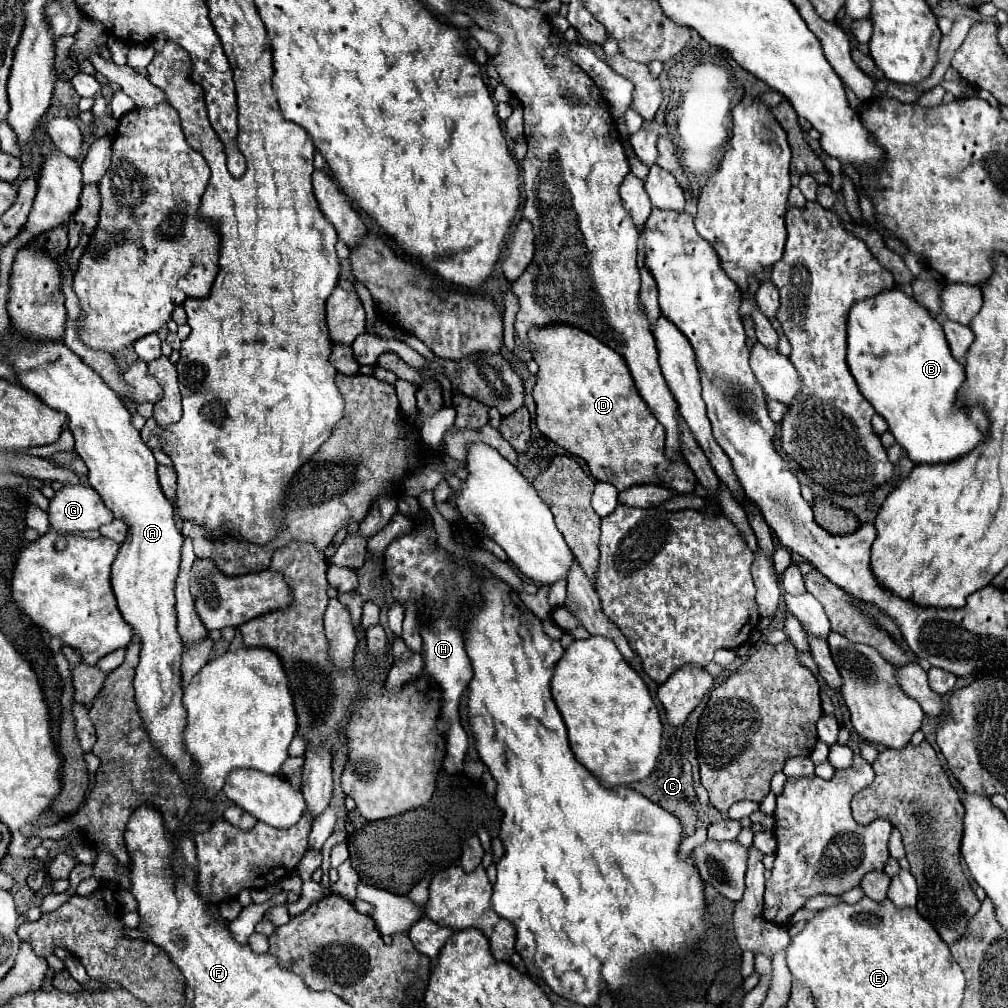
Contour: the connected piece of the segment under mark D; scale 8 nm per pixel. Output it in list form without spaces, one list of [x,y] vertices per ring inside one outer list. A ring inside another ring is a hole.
[[[550,324],[528,332],[538,376],[532,390],[536,402],[536,426],[558,446],[586,460],[594,480],[612,484],[618,492],[636,484],[662,484],[676,492],[694,492],[696,478],[686,462],[672,462],[664,456],[664,428],[654,418],[642,396],[638,394],[624,358],[602,344],[598,338],[570,324]]]

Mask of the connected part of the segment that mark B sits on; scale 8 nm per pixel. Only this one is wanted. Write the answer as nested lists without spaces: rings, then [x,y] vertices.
[[[892,288],[892,290],[886,290],[886,292],[880,292],[872,298],[866,298],[866,300],[860,300],[856,302],[850,312],[848,312],[848,352],[846,352],[846,362],[848,362],[848,368],[852,372],[852,376],[856,378],[856,384],[860,388],[860,392],[866,396],[866,400],[874,406],[874,410],[888,422],[890,426],[890,432],[894,434],[896,442],[908,452],[910,460],[914,464],[938,464],[938,462],[950,462],[950,460],[956,460],[958,456],[964,456],[972,450],[972,446],[976,446],[976,442],[982,442],[982,438],[986,436],[986,430],[988,430],[988,422],[986,422],[986,414],[984,410],[978,410],[978,408],[972,408],[968,412],[964,410],[956,410],[956,392],[960,388],[960,384],[964,382],[966,374],[964,374],[964,366],[960,362],[954,360],[954,356],[950,354],[950,348],[948,348],[948,342],[944,338],[944,330],[942,326],[930,316],[930,312],[920,306],[914,298],[906,296],[902,290],[898,288]]]

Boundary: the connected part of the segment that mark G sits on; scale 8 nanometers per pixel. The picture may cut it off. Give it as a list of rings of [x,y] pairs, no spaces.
[[[88,484],[64,486],[54,494],[48,506],[50,528],[56,532],[86,532],[110,524],[114,516]]]

